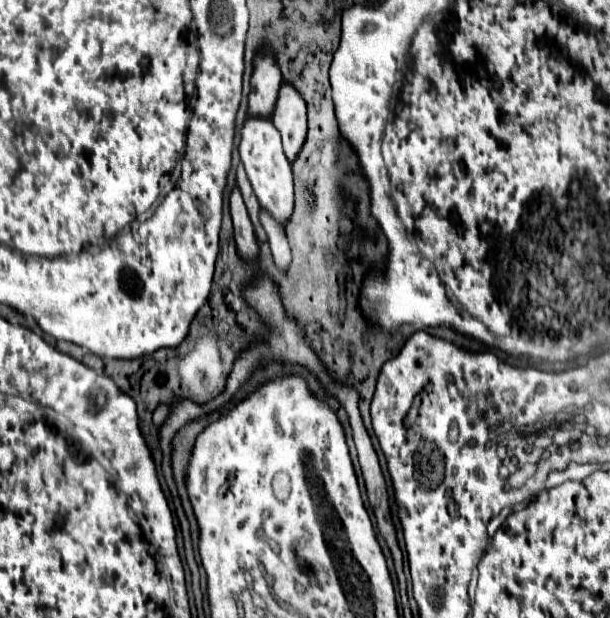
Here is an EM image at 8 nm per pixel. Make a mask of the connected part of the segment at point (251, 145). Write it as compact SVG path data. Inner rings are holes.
M247 116L241 128L239 156L245 166L247 178L259 198L263 210L273 214L273 218L281 224L281 218L289 218L289 210L293 210L293 174L291 164L281 146L281 134L271 122L271 118Z

